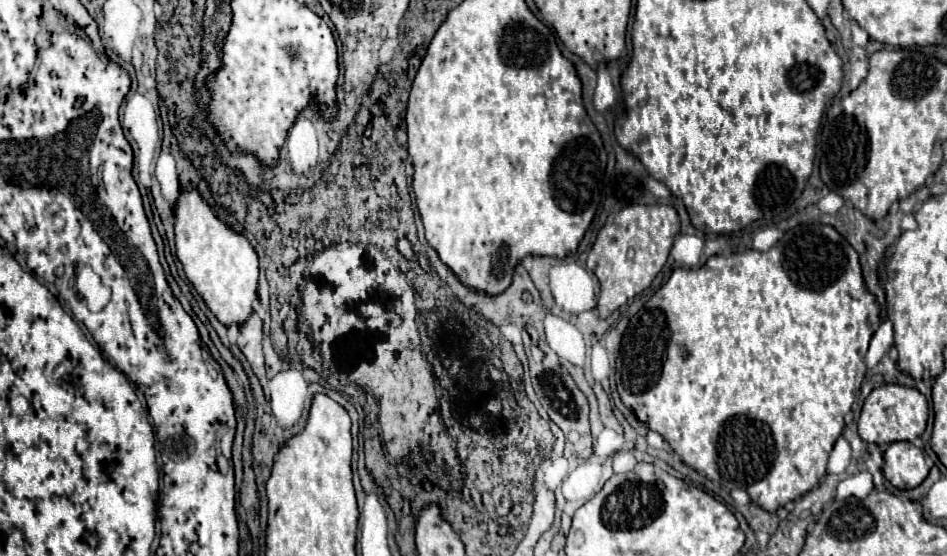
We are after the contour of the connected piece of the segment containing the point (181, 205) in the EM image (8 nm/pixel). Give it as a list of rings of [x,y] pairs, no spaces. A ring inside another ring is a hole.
[[[183,187],[175,209],[175,241],[177,257],[187,279],[205,299],[213,315],[223,325],[243,323],[253,311],[259,275],[259,257],[249,239],[223,223],[195,187]]]

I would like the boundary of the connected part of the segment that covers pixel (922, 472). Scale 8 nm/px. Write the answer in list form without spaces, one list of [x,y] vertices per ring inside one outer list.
[[[891,443],[883,453],[883,459],[883,475],[897,489],[917,487],[929,473],[921,449],[913,443]]]

